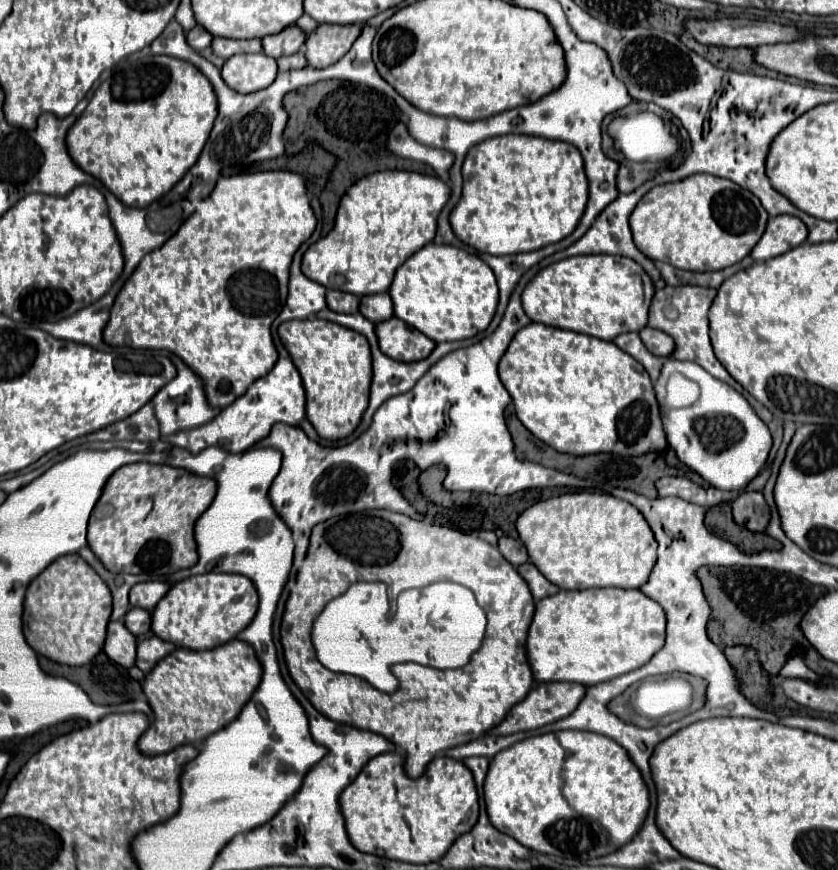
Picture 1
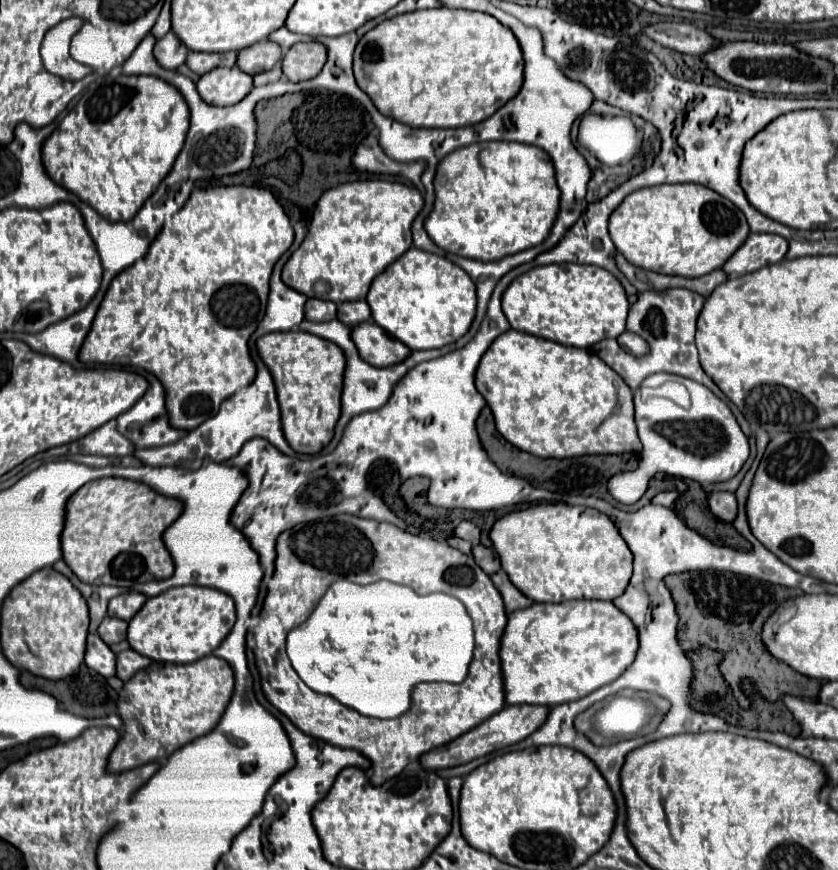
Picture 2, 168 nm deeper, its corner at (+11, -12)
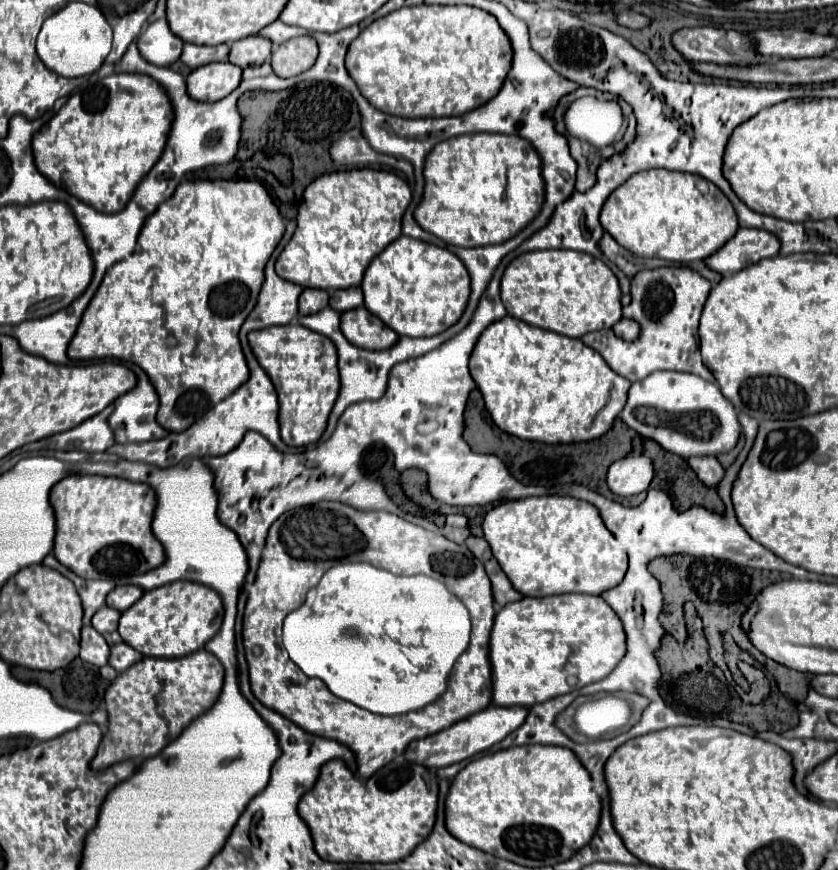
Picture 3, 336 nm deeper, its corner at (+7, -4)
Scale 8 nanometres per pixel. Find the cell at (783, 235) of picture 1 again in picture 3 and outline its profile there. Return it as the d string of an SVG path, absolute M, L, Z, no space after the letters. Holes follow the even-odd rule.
M740 229L734 239L730 239L726 249L716 251L706 259L712 271L736 273L752 263L758 263L780 253L780 241L776 235L764 229Z

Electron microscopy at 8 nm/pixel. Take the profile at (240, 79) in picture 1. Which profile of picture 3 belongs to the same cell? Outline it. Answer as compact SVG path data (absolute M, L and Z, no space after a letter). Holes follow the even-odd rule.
M228 61L208 63L194 69L188 77L188 91L198 101L218 101L230 95L242 81L242 69Z

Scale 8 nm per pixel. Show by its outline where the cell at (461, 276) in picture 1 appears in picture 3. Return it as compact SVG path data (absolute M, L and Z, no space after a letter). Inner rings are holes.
M406 235L390 243L390 249L384 249L382 255L378 255L370 263L360 287L364 291L364 307L370 313L378 315L400 337L432 337L446 331L448 327L458 323L470 299L470 275L464 263L448 249L428 245L420 239L412 239Z

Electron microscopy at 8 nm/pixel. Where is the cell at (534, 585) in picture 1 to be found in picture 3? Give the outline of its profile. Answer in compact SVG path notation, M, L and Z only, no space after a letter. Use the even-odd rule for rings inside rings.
M496 559L486 561L484 567L486 567L486 573L488 573L490 581L492 581L492 591L494 591L494 597L496 597L496 599L494 599L496 609L502 609L504 605L508 605L508 603L512 603L512 601L518 601L518 599L522 597L522 593L518 593L518 591L512 587L510 579L508 579L506 573L500 569L500 565L498 565Z

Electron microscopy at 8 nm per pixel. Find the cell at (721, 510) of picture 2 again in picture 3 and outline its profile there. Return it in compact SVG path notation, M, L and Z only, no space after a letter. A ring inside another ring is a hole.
M694 457L694 459L688 459L688 465L694 469L698 479L706 487L718 489L720 481L724 479L724 469L716 457Z

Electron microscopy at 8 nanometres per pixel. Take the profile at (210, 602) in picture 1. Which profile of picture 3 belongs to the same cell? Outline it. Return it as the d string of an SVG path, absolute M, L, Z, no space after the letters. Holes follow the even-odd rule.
M174 581L146 591L140 601L126 609L120 617L118 633L146 657L184 657L202 649L220 631L222 619L224 605L212 587L194 581Z

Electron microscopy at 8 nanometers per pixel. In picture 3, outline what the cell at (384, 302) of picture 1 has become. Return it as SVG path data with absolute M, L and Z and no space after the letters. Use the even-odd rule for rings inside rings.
M360 287L334 291L332 297L330 297L330 307L334 307L340 313L346 313L346 311L352 311L356 307L362 307L362 303L364 303L364 295L362 295Z

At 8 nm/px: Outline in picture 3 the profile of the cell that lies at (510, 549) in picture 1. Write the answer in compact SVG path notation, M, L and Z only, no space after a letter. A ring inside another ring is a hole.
M470 535L470 537L466 539L466 545L468 545L468 549L470 549L480 561L488 561L488 559L492 559L492 551L490 551L486 539L480 539L480 537Z

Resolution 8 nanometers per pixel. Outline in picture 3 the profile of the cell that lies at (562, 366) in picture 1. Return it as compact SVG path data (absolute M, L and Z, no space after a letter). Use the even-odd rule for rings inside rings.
M510 315L480 335L470 357L470 373L502 431L550 445L594 441L608 433L630 389L630 381L610 371L602 355L580 339L536 329Z

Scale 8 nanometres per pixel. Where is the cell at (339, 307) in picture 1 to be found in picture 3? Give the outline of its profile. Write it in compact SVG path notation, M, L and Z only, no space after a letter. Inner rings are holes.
M304 289L300 295L300 315L314 315L328 307L330 295L324 289Z

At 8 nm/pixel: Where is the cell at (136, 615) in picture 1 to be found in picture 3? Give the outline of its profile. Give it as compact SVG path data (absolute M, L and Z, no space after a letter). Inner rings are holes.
M104 605L94 617L92 617L92 627L98 633L112 633L118 629L118 621L120 621L120 613L116 609L110 609L108 605Z

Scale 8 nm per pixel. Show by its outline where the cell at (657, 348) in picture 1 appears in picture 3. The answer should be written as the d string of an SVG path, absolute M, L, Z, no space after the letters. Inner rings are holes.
M620 319L614 327L614 333L626 341L634 341L640 337L640 325L636 321L630 321L630 319Z

